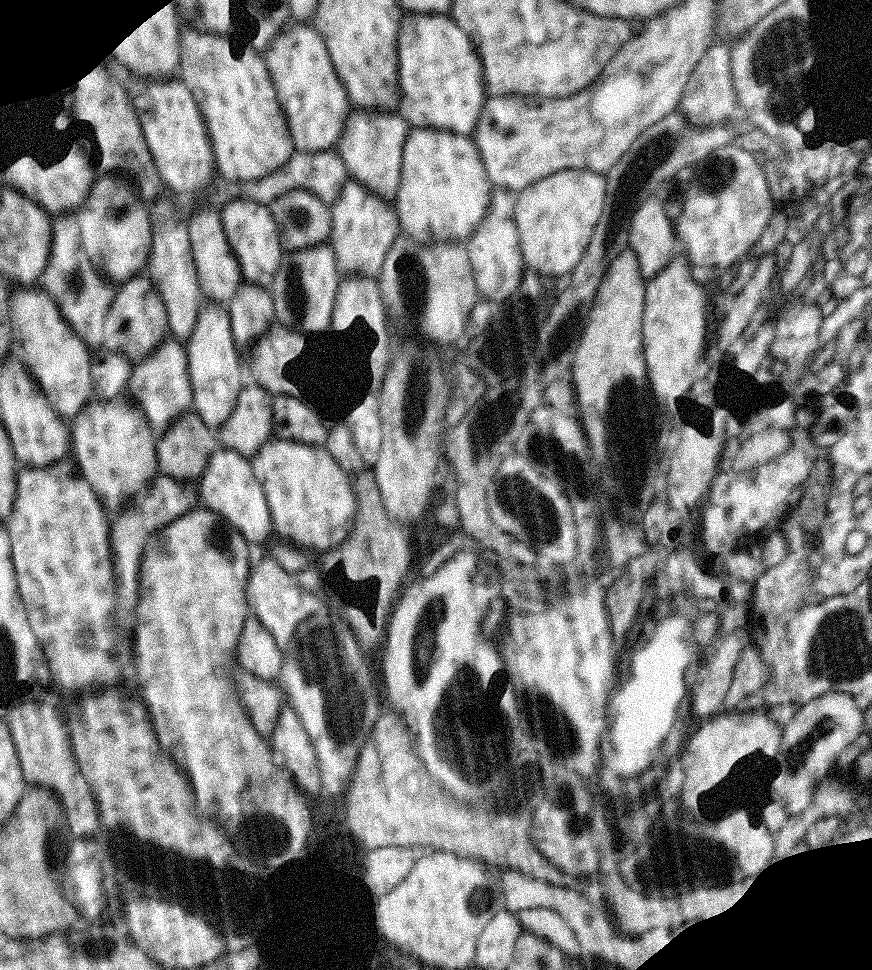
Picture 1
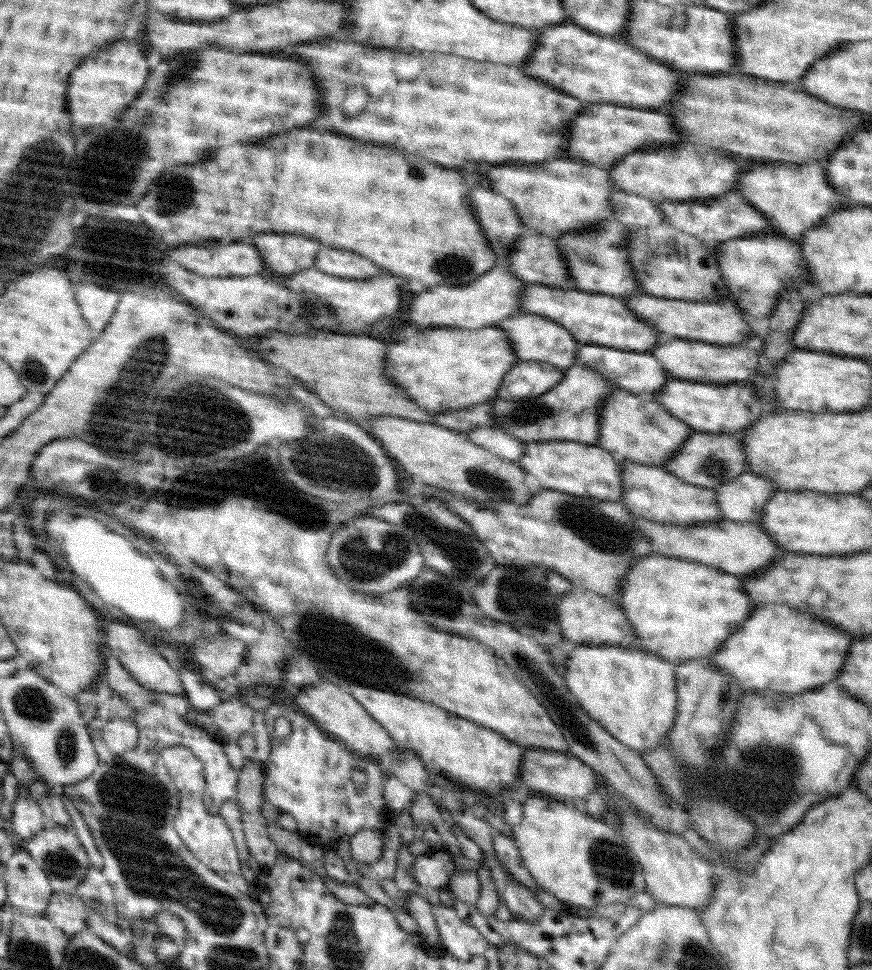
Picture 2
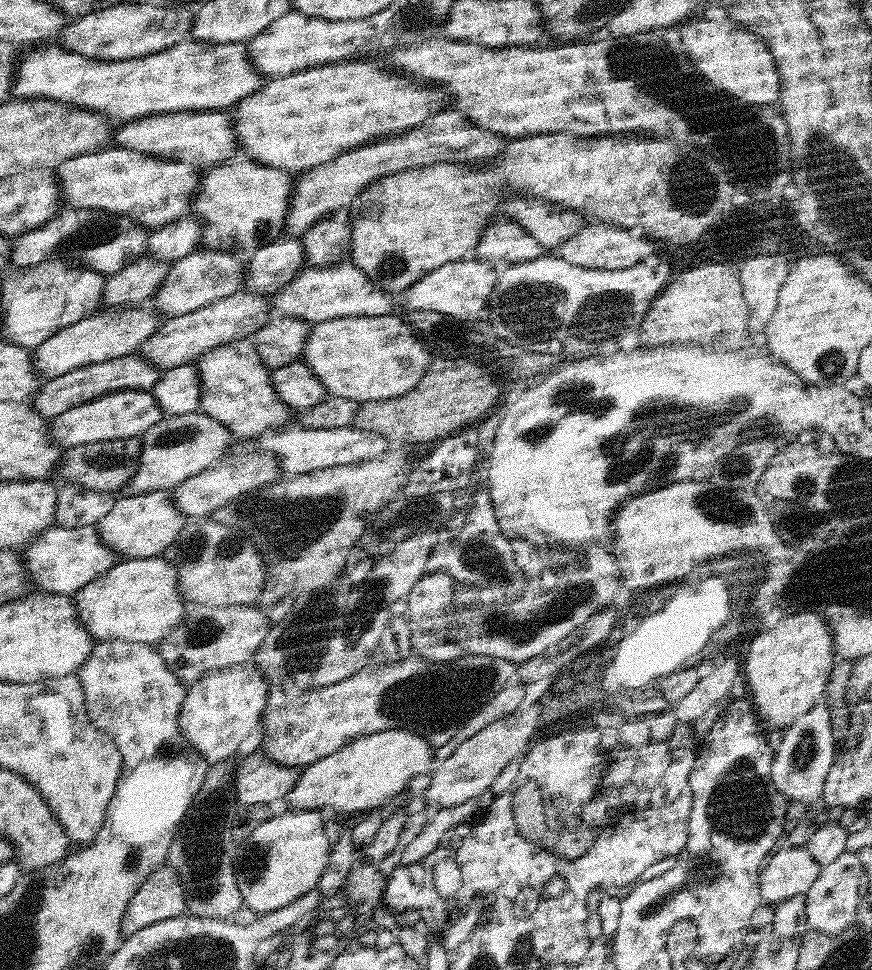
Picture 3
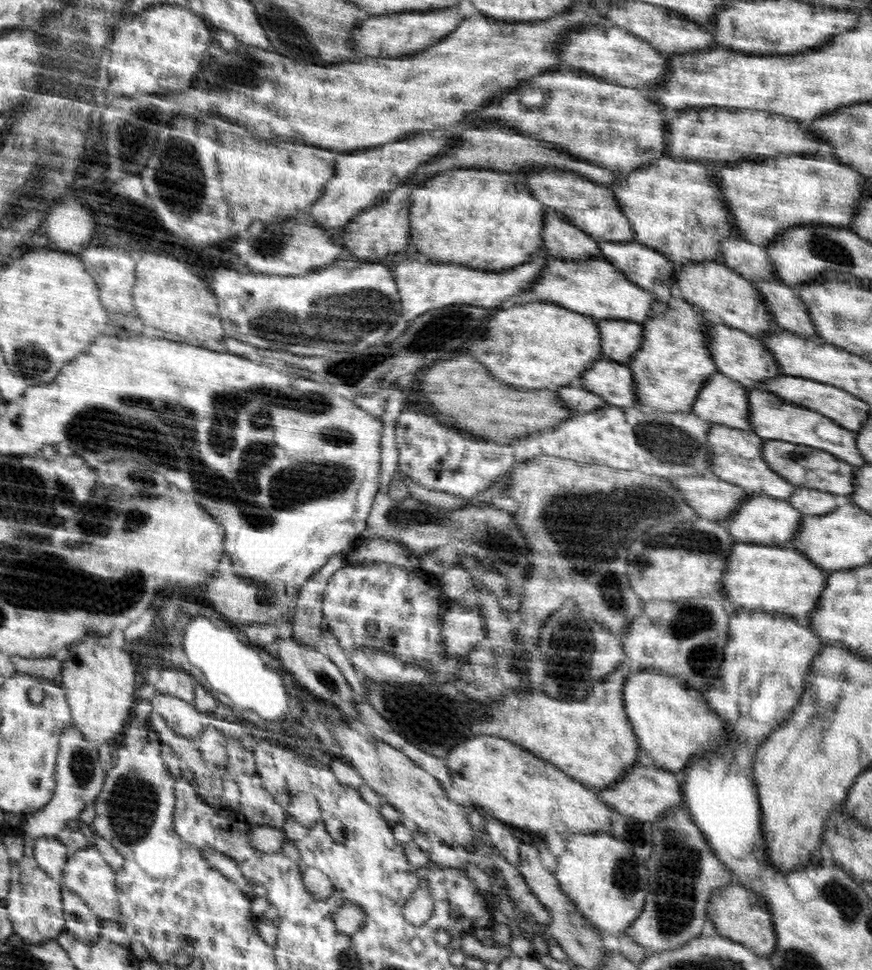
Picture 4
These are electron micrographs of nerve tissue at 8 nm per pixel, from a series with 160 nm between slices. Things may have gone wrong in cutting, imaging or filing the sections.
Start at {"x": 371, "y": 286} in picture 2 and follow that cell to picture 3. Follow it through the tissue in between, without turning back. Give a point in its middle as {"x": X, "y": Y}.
{"x": 458, "y": 288}

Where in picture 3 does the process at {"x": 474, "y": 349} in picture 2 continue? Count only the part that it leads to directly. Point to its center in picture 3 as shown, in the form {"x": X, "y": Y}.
{"x": 361, "y": 359}

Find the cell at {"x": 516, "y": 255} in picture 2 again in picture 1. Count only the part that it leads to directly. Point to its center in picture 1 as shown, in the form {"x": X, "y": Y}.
{"x": 181, "y": 452}

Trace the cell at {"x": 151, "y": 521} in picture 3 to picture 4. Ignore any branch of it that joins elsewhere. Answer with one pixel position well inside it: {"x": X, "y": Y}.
{"x": 764, "y": 520}

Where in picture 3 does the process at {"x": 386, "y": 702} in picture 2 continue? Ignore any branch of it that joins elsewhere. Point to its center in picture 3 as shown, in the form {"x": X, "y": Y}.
{"x": 364, "y": 773}

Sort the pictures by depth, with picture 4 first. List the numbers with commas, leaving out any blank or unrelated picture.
4, 3, 1, 2

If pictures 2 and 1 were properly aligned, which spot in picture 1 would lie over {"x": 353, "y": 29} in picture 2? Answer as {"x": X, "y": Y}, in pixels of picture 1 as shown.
{"x": 47, "y": 736}

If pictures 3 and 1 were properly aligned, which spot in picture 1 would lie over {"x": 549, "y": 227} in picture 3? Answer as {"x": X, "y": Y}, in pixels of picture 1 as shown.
{"x": 241, "y": 689}

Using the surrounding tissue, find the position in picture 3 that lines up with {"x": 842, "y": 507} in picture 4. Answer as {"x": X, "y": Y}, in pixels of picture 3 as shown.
{"x": 35, "y": 522}

